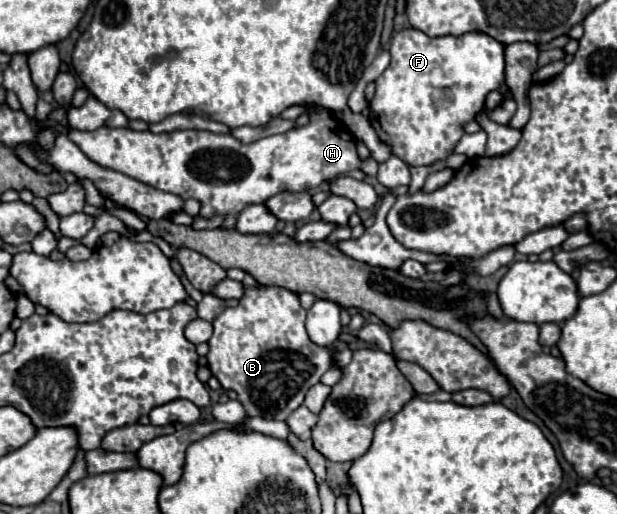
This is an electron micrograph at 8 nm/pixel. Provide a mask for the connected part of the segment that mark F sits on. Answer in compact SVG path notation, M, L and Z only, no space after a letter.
M407 28L393 34L393 46L389 48L391 64L375 80L377 90L369 102L369 122L375 128L381 142L391 148L391 156L401 158L409 166L429 166L437 160L445 160L453 154L455 144L465 134L463 126L475 120L475 114L483 110L485 96L491 90L499 90L503 84L505 46L483 32L467 32L461 36L437 36L431 38L421 30Z

